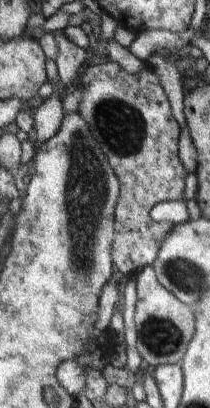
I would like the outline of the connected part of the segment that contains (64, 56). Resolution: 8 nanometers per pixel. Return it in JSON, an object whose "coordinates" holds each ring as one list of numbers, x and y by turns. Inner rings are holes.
{"coordinates":[[54,31,50,33,58,45,58,57,54,59,56,61,56,69,58,69,58,85,64,87,64,85,70,85,78,75,80,71,84,69,84,65,90,61,90,55,88,51,76,47,72,41,68,41,62,31]]}

